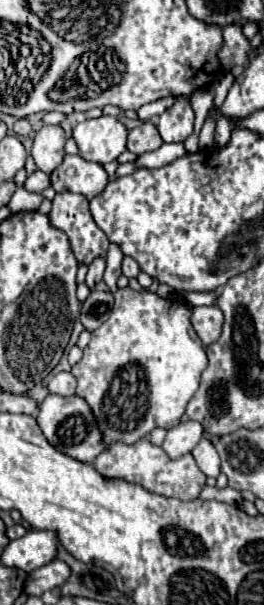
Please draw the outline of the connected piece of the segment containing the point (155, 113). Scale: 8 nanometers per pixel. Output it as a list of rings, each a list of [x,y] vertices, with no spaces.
[[[171,96],[171,98],[161,98],[161,100],[157,100],[157,102],[145,104],[143,108],[137,110],[137,116],[139,116],[141,120],[155,120],[155,118],[159,118],[159,114],[163,114],[163,110],[171,108],[173,102],[175,102],[175,98]]]

